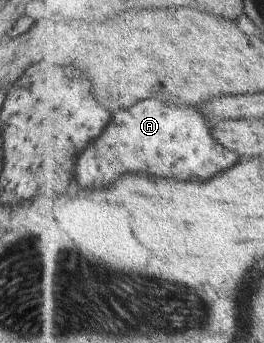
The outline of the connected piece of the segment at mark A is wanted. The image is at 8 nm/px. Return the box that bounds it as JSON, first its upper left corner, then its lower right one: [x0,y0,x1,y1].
[76,100,242,189]

